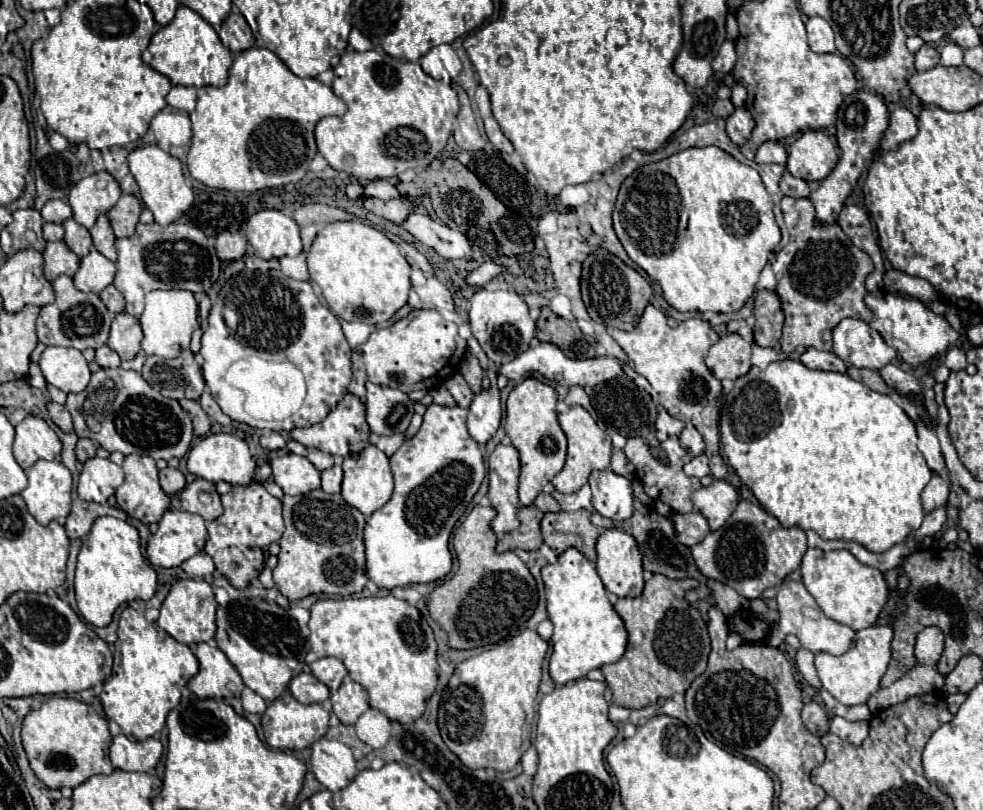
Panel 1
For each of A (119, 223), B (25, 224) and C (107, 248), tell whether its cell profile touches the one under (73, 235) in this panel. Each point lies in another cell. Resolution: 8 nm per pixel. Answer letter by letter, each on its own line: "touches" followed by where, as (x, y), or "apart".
A: apart
B: apart
C: touches (91, 237)

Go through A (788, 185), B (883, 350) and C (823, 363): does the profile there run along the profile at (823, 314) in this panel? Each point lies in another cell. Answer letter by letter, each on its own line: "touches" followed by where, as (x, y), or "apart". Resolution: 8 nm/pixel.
A: touches (796, 197)
B: touches (840, 321)
C: touches (818, 348)

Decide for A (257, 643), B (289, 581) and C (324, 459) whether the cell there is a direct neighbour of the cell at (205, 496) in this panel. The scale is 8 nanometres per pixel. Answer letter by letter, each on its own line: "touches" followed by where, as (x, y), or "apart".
A: apart
B: apart
C: apart

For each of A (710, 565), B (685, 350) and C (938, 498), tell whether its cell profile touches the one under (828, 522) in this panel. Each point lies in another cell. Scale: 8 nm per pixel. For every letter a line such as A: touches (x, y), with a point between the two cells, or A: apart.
A: touches (779, 520)
B: touches (719, 427)
C: touches (922, 491)

